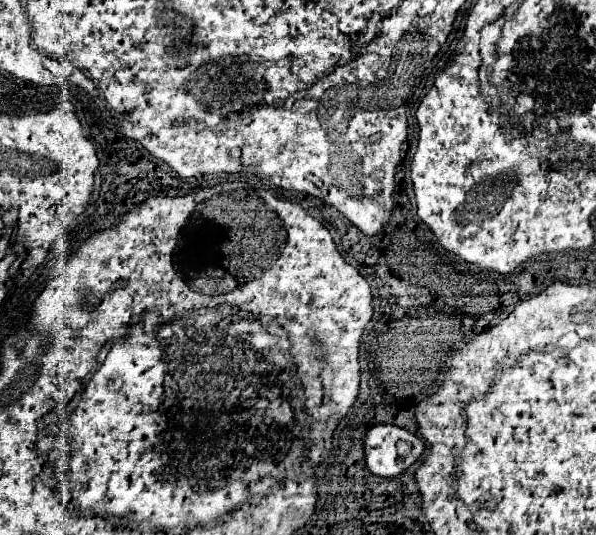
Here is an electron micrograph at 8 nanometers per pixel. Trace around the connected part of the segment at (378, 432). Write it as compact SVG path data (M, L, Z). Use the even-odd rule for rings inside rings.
M373 425L365 435L365 463L373 475L381 477L399 477L405 473L425 451L425 443L397 427L397 425ZM397 439L405 439L413 443L413 451L407 457L399 457L395 451Z

